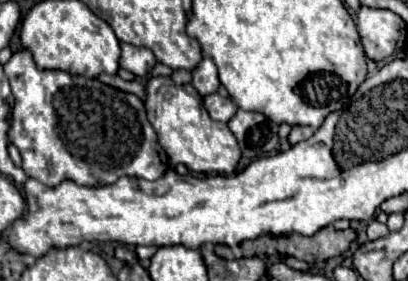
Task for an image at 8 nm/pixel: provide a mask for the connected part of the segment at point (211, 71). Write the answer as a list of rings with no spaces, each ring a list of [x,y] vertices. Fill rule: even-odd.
[[[205,56],[201,60],[201,64],[193,70],[191,82],[201,96],[207,96],[207,94],[213,94],[219,90],[221,84],[219,84],[219,76],[217,76],[217,66],[209,56]]]

